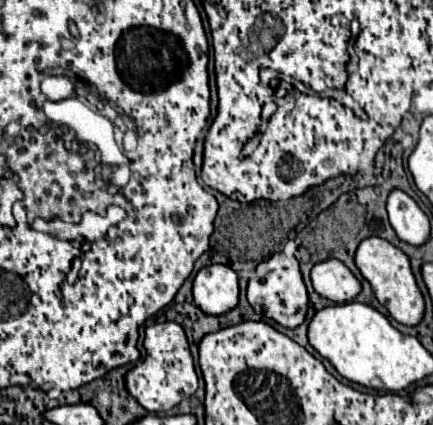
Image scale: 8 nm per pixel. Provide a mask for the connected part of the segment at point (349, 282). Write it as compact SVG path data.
M339 259L317 263L311 271L311 281L315 291L333 303L347 303L361 291L361 281Z

